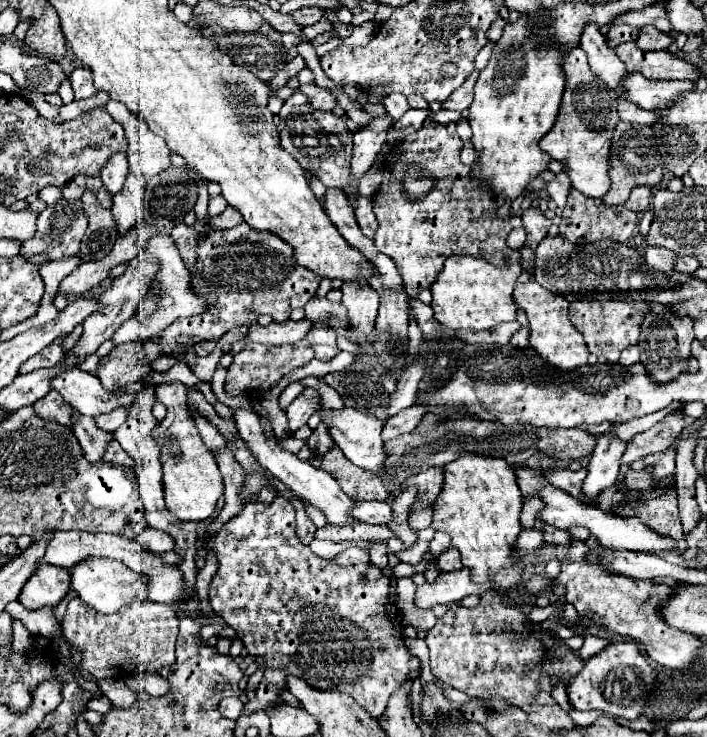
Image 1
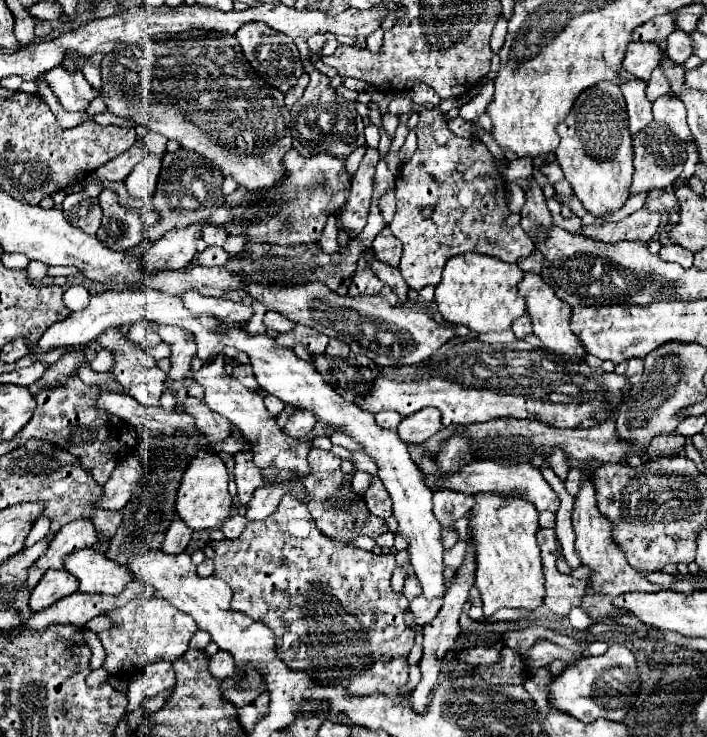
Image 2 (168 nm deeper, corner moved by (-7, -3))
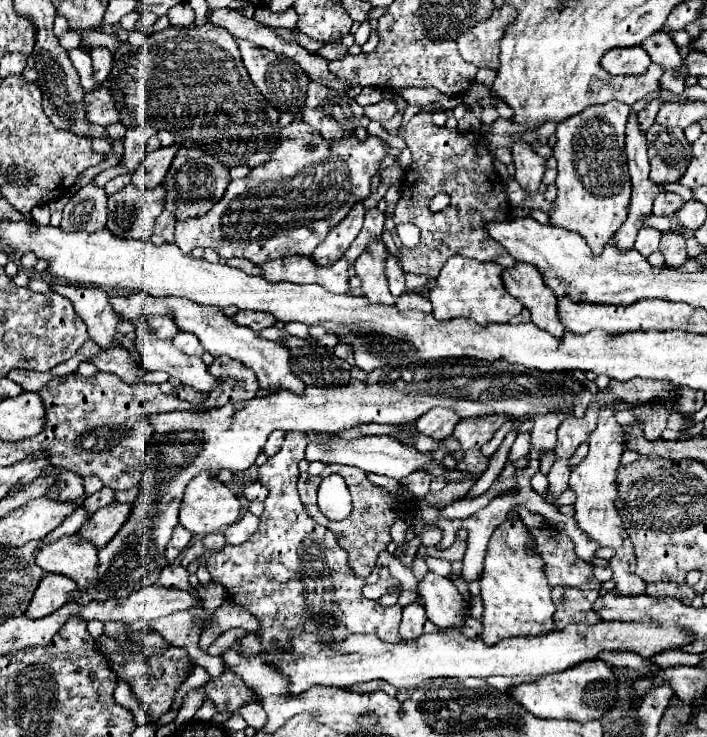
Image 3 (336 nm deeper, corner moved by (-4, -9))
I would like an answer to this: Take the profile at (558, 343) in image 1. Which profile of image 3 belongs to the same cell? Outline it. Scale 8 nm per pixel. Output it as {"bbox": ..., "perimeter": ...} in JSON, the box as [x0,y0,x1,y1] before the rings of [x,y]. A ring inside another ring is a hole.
{"bbox":[501,262,565,338],"perimeter":[[[515,262],[513,268],[503,268],[501,278],[507,292],[531,312],[533,324],[561,338],[565,328],[557,316],[557,296],[543,282],[537,266],[529,262]]]}

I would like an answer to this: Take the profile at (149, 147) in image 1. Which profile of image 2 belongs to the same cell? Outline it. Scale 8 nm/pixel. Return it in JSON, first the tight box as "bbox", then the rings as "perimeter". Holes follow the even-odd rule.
{"bbox":[144,132,166,158],"perimeter":[[[146,132],[144,136],[144,148],[148,154],[160,154],[160,158],[164,158],[166,154],[166,138],[162,134],[154,134],[154,132]]]}

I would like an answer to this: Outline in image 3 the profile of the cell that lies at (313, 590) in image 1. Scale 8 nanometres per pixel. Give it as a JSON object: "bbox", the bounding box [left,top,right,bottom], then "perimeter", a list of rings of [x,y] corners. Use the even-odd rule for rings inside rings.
{"bbox":[207,432,401,652],"perimeter":[[[287,432],[281,450],[271,456],[263,466],[259,466],[259,482],[269,488],[269,496],[265,498],[265,510],[259,516],[259,530],[239,546],[225,546],[223,550],[215,552],[207,560],[207,570],[211,572],[213,580],[223,582],[227,596],[251,612],[259,622],[261,630],[257,636],[267,652],[277,652],[279,648],[287,648],[289,638],[299,636],[303,632],[315,632],[321,640],[343,640],[349,634],[375,634],[381,640],[397,642],[401,640],[397,630],[401,622],[401,608],[395,606],[379,606],[375,600],[367,600],[361,594],[365,586],[365,578],[359,578],[347,566],[347,552],[337,544],[333,532],[321,524],[317,524],[299,500],[297,494],[297,478],[299,478],[299,462],[305,458],[305,440],[307,434],[303,432]]]}

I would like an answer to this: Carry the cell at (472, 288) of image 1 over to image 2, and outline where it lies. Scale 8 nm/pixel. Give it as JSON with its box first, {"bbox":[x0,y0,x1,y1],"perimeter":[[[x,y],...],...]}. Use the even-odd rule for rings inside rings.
{"bbox":[436,252,526,334],"perimeter":[[[476,252],[454,256],[446,262],[442,280],[436,286],[436,304],[444,320],[462,324],[478,334],[484,332],[504,332],[512,328],[512,322],[520,318],[526,310],[524,298],[518,296],[518,284],[524,272],[514,266],[500,262],[492,256],[482,256]]]}

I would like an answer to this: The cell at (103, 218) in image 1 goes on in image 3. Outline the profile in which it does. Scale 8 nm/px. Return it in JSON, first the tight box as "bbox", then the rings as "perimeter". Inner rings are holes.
{"bbox":[107,184,163,240],"perimeter":[[[127,184],[123,190],[109,196],[107,228],[119,238],[149,240],[155,234],[155,220],[163,210],[163,184],[145,192],[135,184]]]}

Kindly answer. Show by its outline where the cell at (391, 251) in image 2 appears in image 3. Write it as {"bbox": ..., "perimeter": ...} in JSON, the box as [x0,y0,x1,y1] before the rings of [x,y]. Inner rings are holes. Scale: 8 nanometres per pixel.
{"bbox":[385,256,405,298],"perimeter":[[[387,256],[385,260],[385,272],[387,272],[387,278],[389,278],[389,288],[391,288],[391,294],[397,298],[405,292],[405,276],[403,276],[403,270],[401,266],[397,264],[397,258],[395,256]]]}

